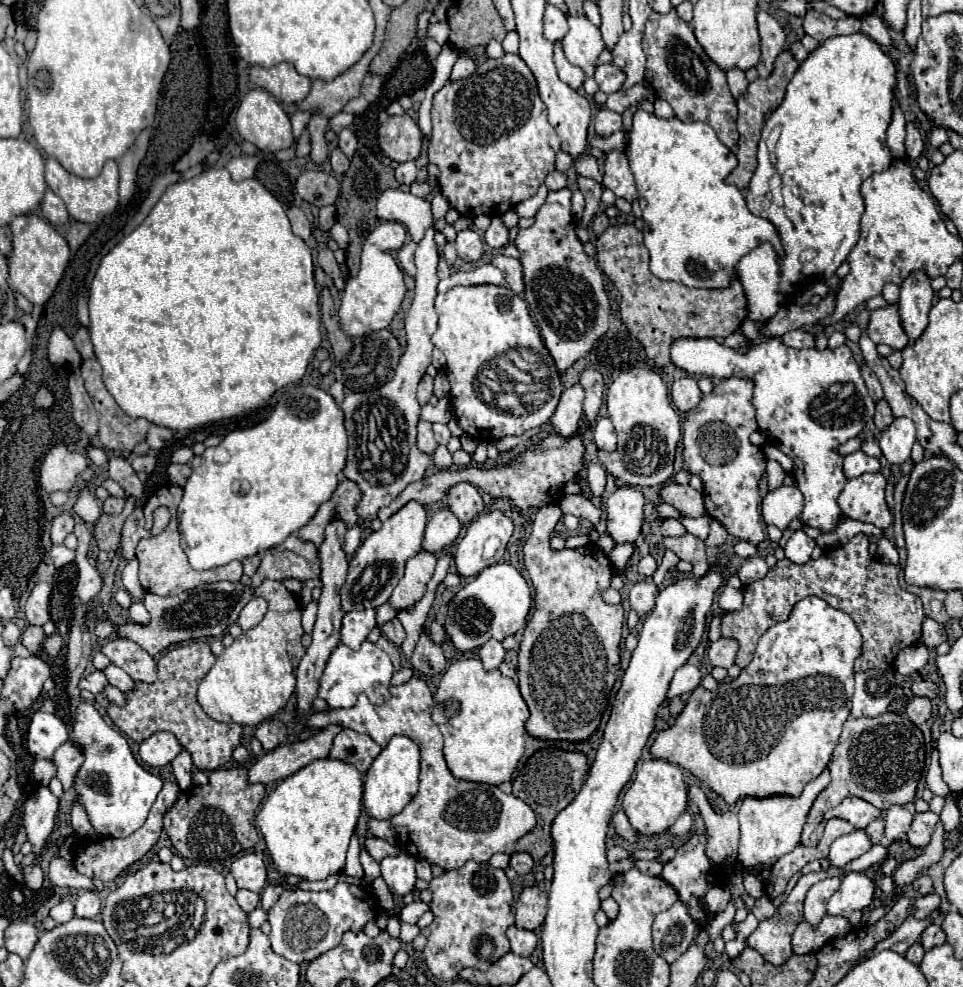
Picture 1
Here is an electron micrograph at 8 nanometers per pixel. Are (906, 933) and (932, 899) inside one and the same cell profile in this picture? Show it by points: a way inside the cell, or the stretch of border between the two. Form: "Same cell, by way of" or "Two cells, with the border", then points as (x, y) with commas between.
Two cells, with the border (910, 915), (914, 916), (916, 919), (926, 919), (926, 917), (929, 917), (933, 912), (936, 912), (937, 910)

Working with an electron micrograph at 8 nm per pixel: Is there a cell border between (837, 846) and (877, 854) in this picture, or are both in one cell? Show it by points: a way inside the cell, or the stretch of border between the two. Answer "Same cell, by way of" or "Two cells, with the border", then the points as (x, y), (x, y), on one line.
Two cells, with the border (839, 868), (844, 868), (848, 863), (862, 856), (873, 847), (873, 844)

